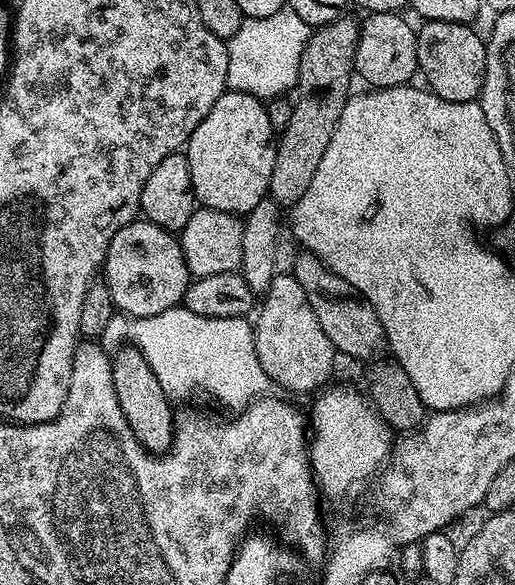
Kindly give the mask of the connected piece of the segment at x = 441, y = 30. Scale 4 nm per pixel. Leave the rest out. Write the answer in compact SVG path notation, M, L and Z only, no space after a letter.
M429 19L419 24L416 48L419 74L424 75L427 90L433 95L455 103L471 103L479 100L480 90L486 77L488 48L485 40L475 31L475 26L454 21Z

